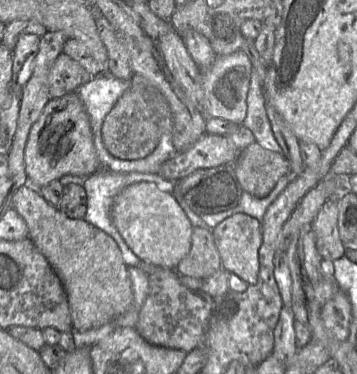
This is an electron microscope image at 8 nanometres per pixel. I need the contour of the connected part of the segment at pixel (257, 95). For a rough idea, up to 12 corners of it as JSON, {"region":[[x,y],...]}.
{"region":[[254,41],[242,51],[252,61],[242,126],[263,148],[282,153],[266,113],[265,63]]}

